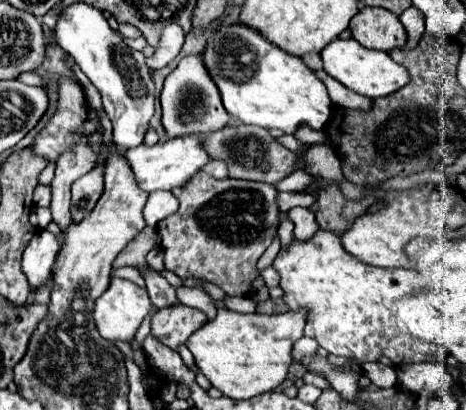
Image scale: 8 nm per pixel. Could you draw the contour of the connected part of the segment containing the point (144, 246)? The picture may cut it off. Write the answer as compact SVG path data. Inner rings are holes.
M145 227L119 255L113 262L113 268L125 267L125 265L133 265L137 267L139 271L145 271L147 269L147 263L145 263L145 255L159 245L159 237L157 237L157 231L151 229L151 227Z

